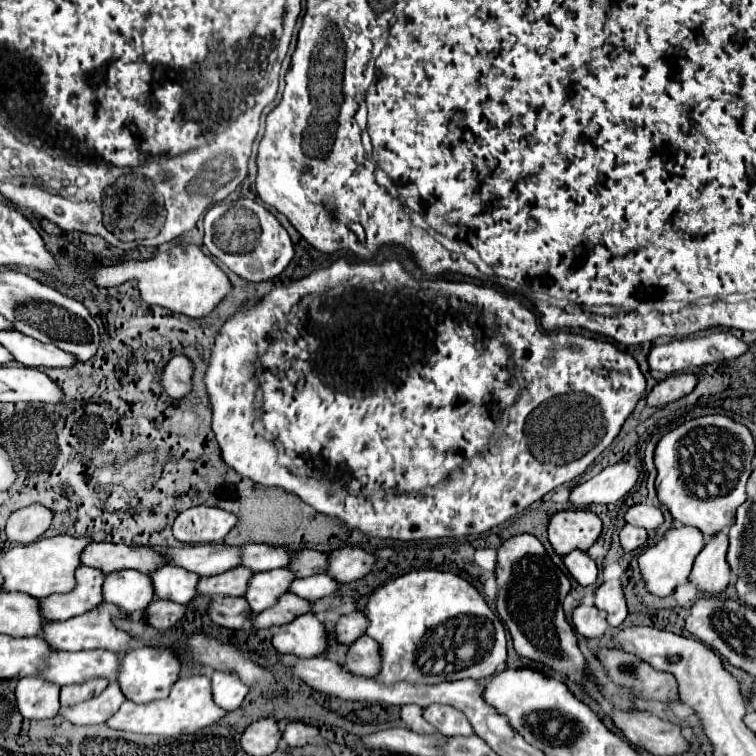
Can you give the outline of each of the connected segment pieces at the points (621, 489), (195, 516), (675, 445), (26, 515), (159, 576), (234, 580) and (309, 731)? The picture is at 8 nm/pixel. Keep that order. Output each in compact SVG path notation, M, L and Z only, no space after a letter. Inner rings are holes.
M618 462L614 466L604 468L594 478L574 486L568 502L580 510L592 504L614 504L634 488L636 480L638 480L636 466L630 466L628 462Z
M196 506L178 514L174 520L174 538L190 544L218 542L222 540L230 528L236 524L236 518L220 508Z
M708 414L684 422L664 434L656 444L658 498L676 522L696 526L704 536L712 536L732 526L736 508L746 500L746 480L752 472L752 458L754 440L744 424L724 414Z
M40 504L26 506L22 510L16 510L6 524L6 536L10 542L18 544L30 544L36 542L52 522L52 512Z
M166 564L150 572L150 578L152 578L154 592L158 598L172 600L178 604L188 604L196 596L196 582L200 576L186 572L178 566Z
M244 566L230 568L216 576L204 576L198 582L198 594L206 596L242 596L244 586L248 584L248 578L252 576L250 570L244 570Z
M290 722L286 724L284 732L282 732L282 740L288 748L296 748L296 746L306 746L310 742L310 738L314 738L318 734L318 728L308 726L308 724L298 724L298 722Z

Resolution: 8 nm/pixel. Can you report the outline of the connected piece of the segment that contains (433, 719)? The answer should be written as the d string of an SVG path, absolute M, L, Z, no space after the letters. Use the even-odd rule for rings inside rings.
M428 706L424 710L424 718L444 736L472 736L472 726L458 710L450 706Z

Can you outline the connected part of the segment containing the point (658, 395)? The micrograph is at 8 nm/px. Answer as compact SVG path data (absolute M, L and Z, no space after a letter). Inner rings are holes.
M684 372L672 374L652 388L652 394L646 396L646 402L650 406L662 406L662 404L674 402L674 400L690 394L696 384L698 384L698 378L694 374L684 374Z

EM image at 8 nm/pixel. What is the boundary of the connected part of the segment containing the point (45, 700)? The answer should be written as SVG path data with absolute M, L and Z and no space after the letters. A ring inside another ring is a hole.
M36 676L20 678L16 686L16 706L26 720L44 720L54 718L60 710L58 686L40 682Z

